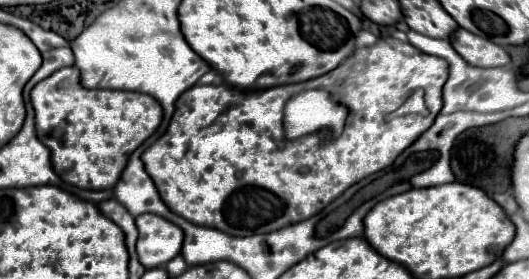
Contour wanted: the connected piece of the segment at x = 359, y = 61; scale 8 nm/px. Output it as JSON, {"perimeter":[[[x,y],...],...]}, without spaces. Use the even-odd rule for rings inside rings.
{"perimeter":[[[379,37],[379,41],[377,41],[375,45],[355,49],[353,55],[351,55],[349,59],[345,59],[345,63],[341,63],[341,65],[335,67],[333,71],[329,71],[329,73],[325,73],[325,75],[321,75],[321,77],[317,77],[317,79],[305,81],[305,83],[281,85],[281,87],[256,90],[255,93],[243,91],[243,89],[237,89],[237,87],[231,87],[231,85],[195,85],[195,87],[191,87],[189,91],[185,91],[185,93],[177,99],[177,103],[175,103],[175,113],[173,113],[173,119],[171,119],[171,123],[169,123],[169,127],[167,127],[167,133],[165,133],[163,137],[159,137],[159,139],[141,155],[141,159],[143,159],[143,163],[145,163],[147,173],[151,175],[153,183],[155,183],[155,187],[157,187],[161,199],[165,201],[165,205],[167,205],[173,213],[181,215],[183,219],[187,219],[187,221],[191,221],[191,223],[195,223],[195,225],[215,227],[215,229],[219,229],[219,231],[225,231],[225,233],[237,235],[237,237],[247,237],[247,235],[257,235],[257,233],[271,233],[271,231],[281,229],[281,227],[285,227],[285,225],[293,225],[293,223],[299,223],[299,221],[303,221],[303,219],[309,219],[309,217],[317,215],[317,213],[323,211],[333,199],[337,199],[345,189],[349,189],[351,185],[359,183],[361,179],[365,179],[365,177],[369,177],[369,175],[373,175],[373,173],[377,173],[377,171],[389,167],[407,147],[411,147],[411,145],[419,139],[419,135],[423,135],[423,133],[433,125],[435,117],[439,115],[439,111],[441,111],[441,107],[443,107],[443,97],[441,97],[441,95],[443,95],[443,85],[445,85],[445,81],[447,81],[447,61],[445,61],[445,59],[441,59],[441,57],[431,57],[431,55],[427,55],[427,53],[421,53],[421,51],[417,51],[417,49],[415,49],[411,43],[407,43],[407,41],[399,41],[399,39],[395,39],[395,37]],[[417,87],[425,89],[425,103],[427,103],[431,115],[427,115],[427,117],[411,115],[411,117],[401,117],[393,119],[393,121],[385,121],[385,113],[397,109],[397,107],[403,103],[403,99],[405,99],[413,89],[417,89]],[[309,89],[323,89],[323,91],[329,91],[329,95],[331,95],[331,99],[333,99],[335,103],[341,103],[341,105],[347,107],[349,115],[347,115],[345,127],[343,127],[341,135],[337,135],[337,139],[329,139],[329,141],[327,141],[327,139],[323,139],[323,135],[303,135],[301,139],[289,143],[289,141],[285,139],[285,131],[283,131],[283,111],[285,111],[285,103],[289,101],[289,97],[293,97],[293,95],[297,95],[297,93],[301,93],[301,91],[309,91]]]}

